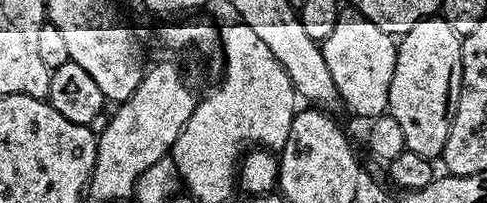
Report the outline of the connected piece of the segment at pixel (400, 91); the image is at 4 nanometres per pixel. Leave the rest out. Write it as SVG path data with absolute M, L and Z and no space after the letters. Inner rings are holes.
M440 16L420 20L397 43L396 68L388 88L388 113L396 116L404 132L406 149L424 158L437 159L448 140L462 83L462 38Z

